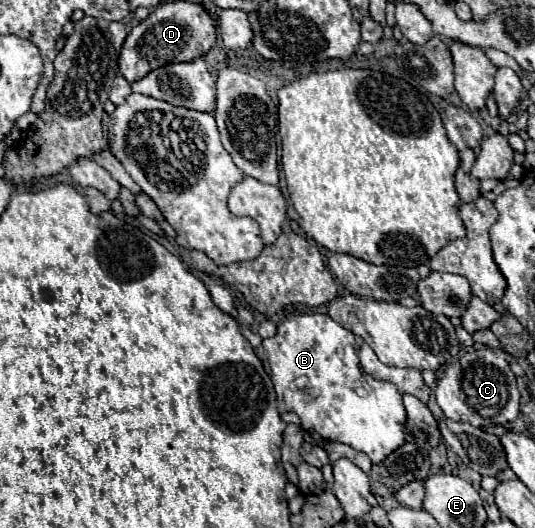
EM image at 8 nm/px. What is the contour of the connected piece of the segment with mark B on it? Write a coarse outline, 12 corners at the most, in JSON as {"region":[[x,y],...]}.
{"region":[[290,311],[262,341],[278,411],[380,463],[402,395],[352,331]]}

